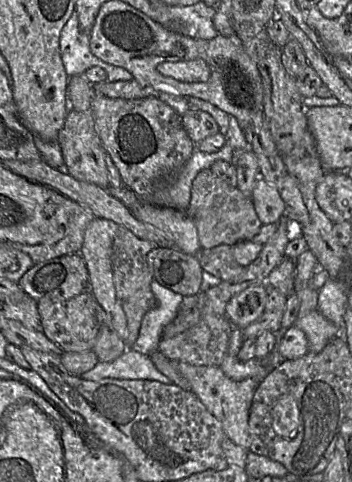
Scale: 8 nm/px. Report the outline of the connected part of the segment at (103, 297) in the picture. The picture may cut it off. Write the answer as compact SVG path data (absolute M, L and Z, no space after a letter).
M95 217L86 229L80 254L86 264L91 293L102 308L111 316L115 330L125 342L127 318L116 296L112 267L113 241L118 228L119 225L112 220Z

